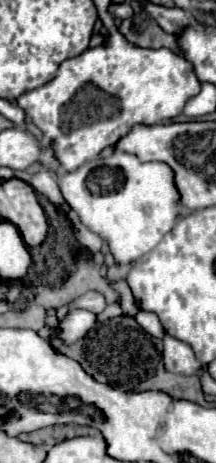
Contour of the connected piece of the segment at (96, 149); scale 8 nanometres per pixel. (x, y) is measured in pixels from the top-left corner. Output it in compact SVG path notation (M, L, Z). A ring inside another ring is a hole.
M116 28L110 30L110 36L104 44L96 48L88 48L86 52L68 58L60 64L58 76L48 84L34 88L22 94L16 104L26 110L32 122L42 130L44 138L52 142L54 156L60 162L62 172L72 172L88 160L94 160L106 146L114 146L134 124L154 126L164 120L176 118L190 96L200 90L200 82L192 70L192 64L184 60L180 54L174 54L168 48L140 48L128 42Z

